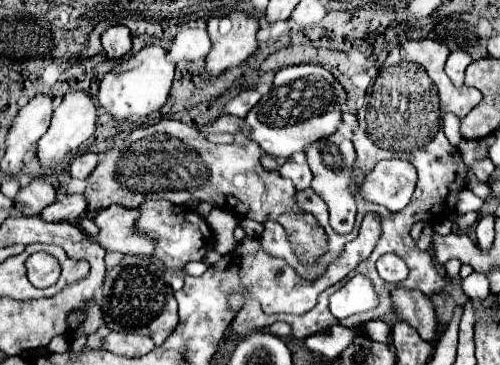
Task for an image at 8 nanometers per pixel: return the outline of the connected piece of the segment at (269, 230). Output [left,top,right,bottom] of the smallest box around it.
[230,40,482,338]

